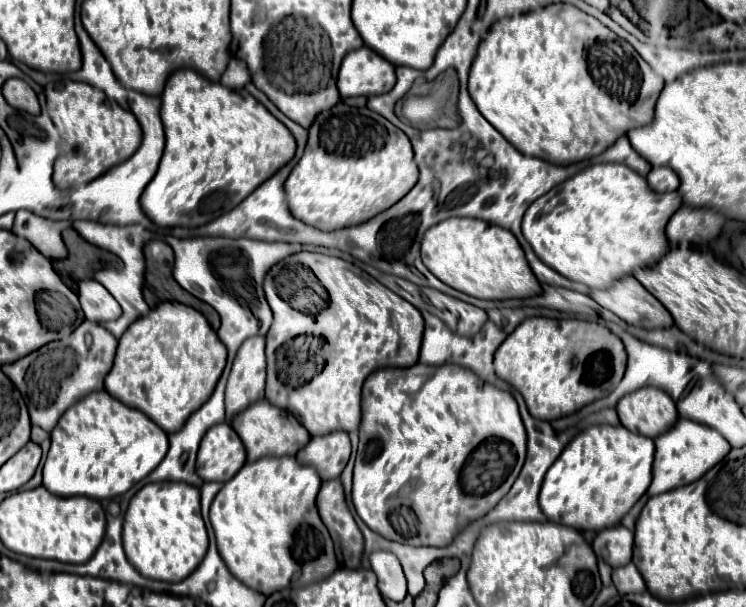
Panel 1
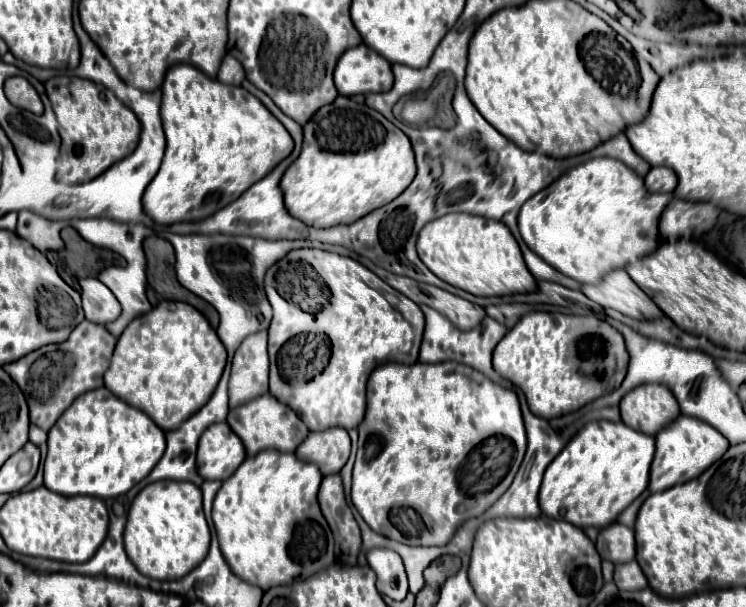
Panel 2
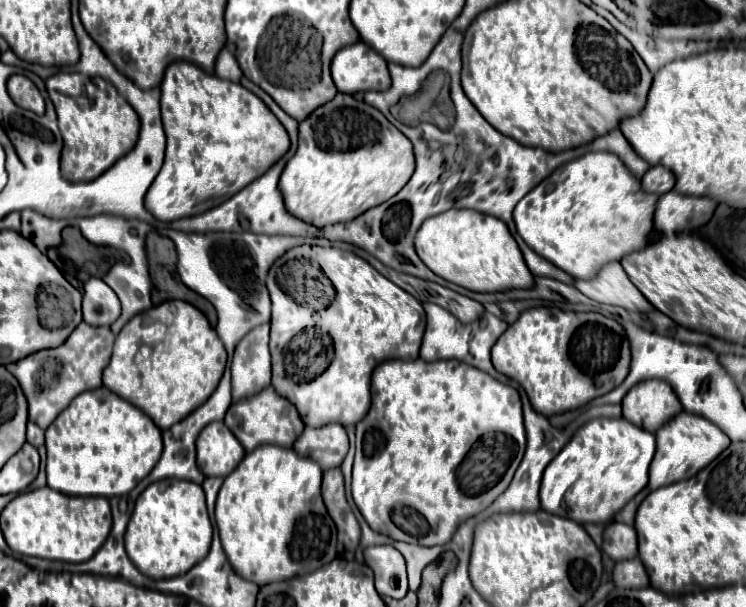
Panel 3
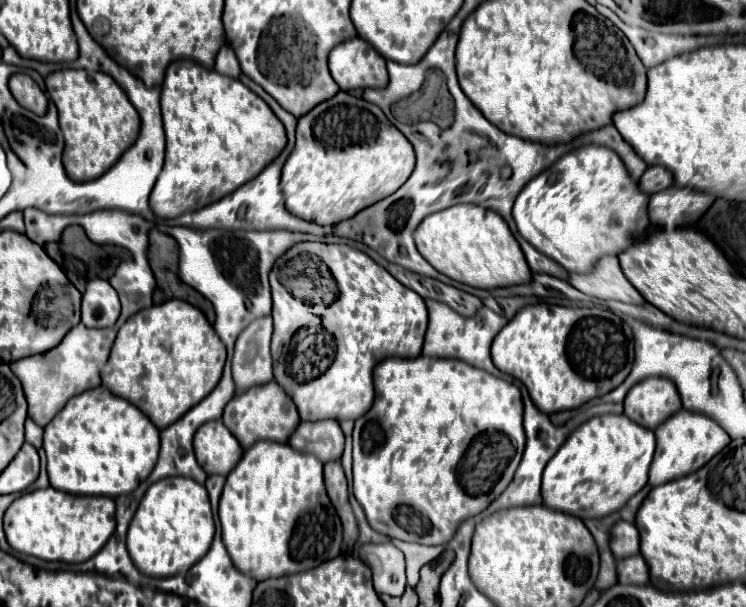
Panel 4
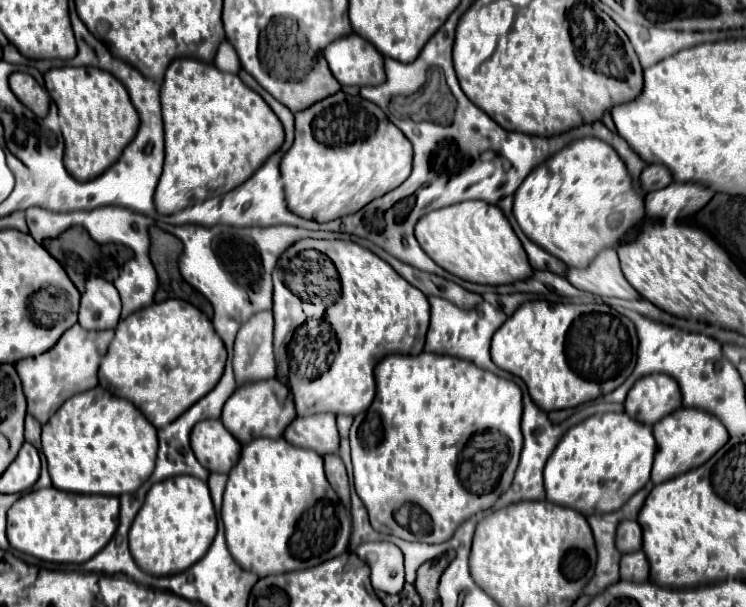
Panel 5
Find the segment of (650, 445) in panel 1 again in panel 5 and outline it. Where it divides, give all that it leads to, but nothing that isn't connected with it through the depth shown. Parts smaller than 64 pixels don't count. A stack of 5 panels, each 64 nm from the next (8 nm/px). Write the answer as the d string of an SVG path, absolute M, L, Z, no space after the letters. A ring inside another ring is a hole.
M626 412L594 414L582 420L580 424L572 426L564 434L564 438L558 442L552 456L548 458L544 468L546 500L556 502L560 506L574 508L584 516L590 516L596 512L614 512L622 508L622 504L640 488L644 488L644 484L650 480L654 452L656 452L656 442L652 436L652 426L630 418Z

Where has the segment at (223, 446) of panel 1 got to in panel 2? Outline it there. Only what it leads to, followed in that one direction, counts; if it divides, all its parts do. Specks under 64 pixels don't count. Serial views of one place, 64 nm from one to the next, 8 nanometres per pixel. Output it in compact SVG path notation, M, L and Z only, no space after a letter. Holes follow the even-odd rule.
M226 422L208 426L200 436L196 466L204 480L230 478L240 462L244 462L244 458L246 452L240 438L230 430Z

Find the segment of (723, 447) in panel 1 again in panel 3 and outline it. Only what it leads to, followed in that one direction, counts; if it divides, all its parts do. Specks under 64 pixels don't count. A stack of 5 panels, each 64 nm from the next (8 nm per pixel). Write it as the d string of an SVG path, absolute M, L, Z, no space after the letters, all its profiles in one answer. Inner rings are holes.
M680 412L670 422L666 422L660 430L656 430L656 454L650 464L648 486L654 490L660 486L690 478L692 474L698 474L728 444L730 444L730 438L716 424L712 424L710 420L706 420L702 416L696 416L690 412Z

